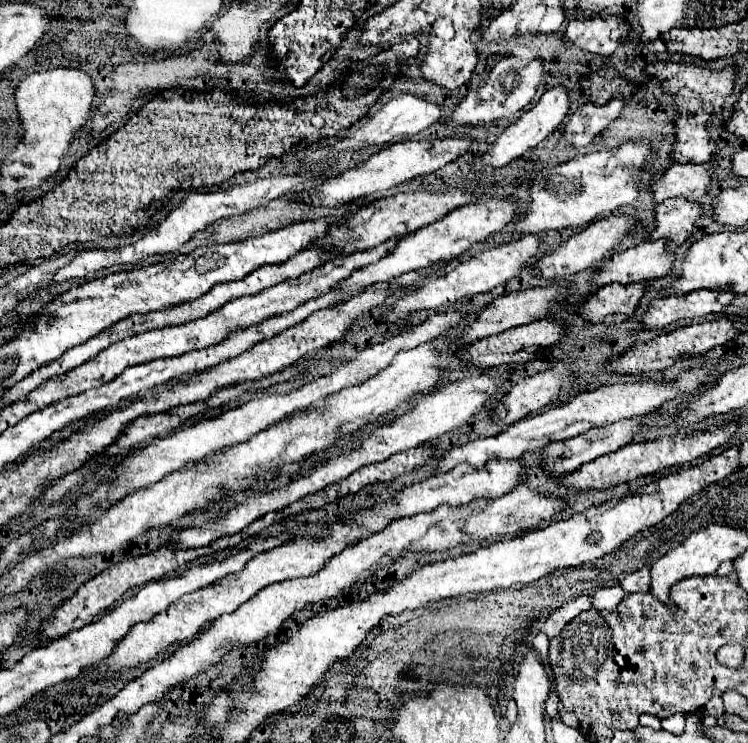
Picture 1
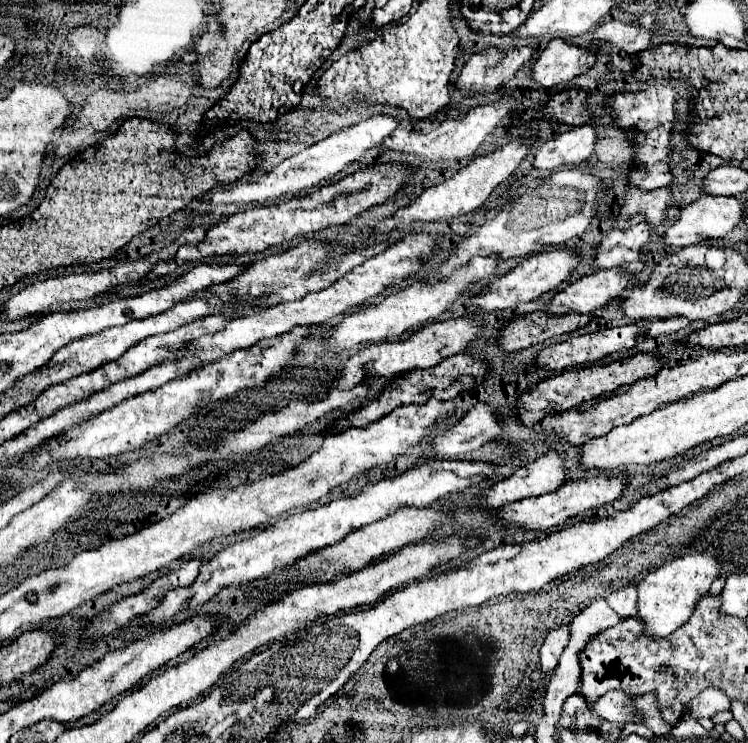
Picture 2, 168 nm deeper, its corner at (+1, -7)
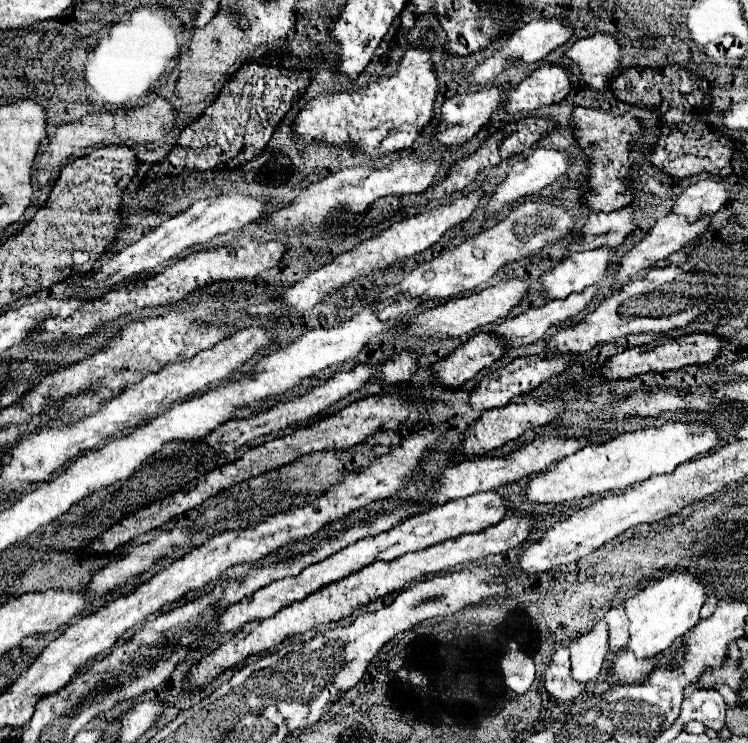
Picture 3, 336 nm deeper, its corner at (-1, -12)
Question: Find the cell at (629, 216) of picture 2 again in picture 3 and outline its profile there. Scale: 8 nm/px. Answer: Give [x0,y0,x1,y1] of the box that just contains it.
[569,206,637,250]

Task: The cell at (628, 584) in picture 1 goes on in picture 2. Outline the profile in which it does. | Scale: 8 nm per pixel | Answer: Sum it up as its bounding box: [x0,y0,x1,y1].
[607,585,637,619]

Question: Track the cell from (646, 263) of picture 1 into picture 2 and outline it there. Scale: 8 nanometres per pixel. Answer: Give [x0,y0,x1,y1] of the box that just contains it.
[543,269,631,315]

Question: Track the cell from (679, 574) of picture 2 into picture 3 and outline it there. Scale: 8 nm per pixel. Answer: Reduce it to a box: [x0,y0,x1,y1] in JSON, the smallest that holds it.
[623,570,705,658]

